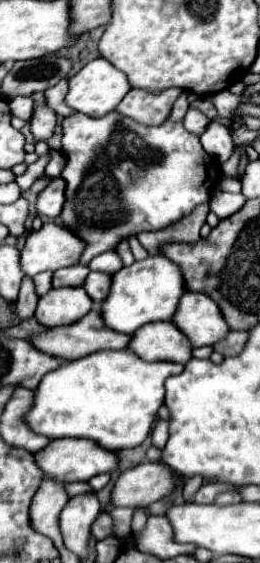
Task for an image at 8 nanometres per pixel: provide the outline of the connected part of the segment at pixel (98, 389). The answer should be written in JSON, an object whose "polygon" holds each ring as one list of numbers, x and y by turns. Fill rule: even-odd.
{"polygon":[[128,348,120,352,104,350,84,356,80,360,66,362,42,378,42,382,34,390,32,408,24,414,24,422,30,426,32,432,42,434,50,440,88,438,98,442,98,446,110,452,140,446,152,428,158,408,164,402,164,380,168,376,180,374,182,368,184,368,182,364,174,364,174,362,144,362,138,356,134,356]]}

